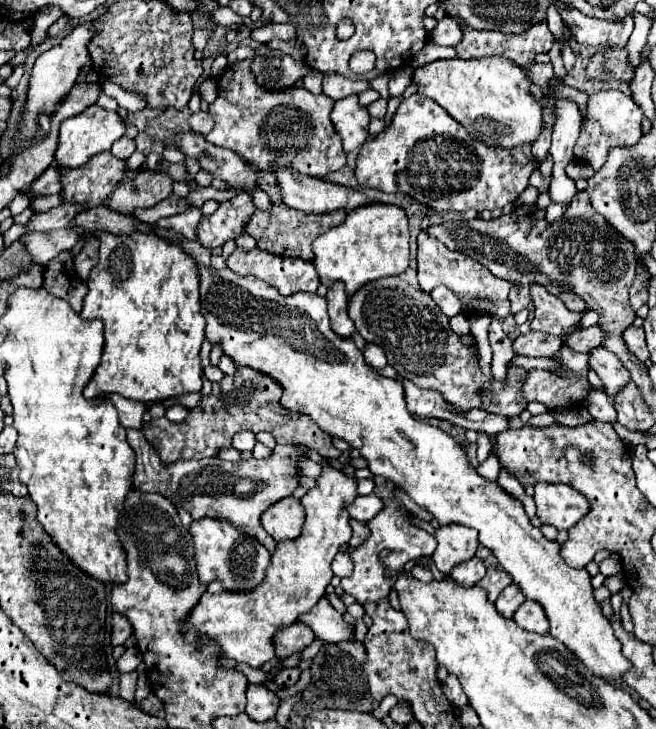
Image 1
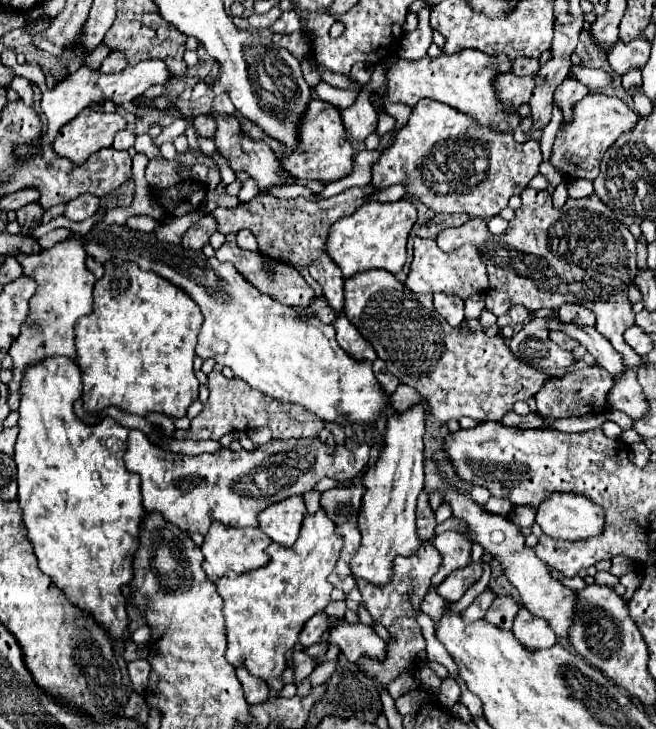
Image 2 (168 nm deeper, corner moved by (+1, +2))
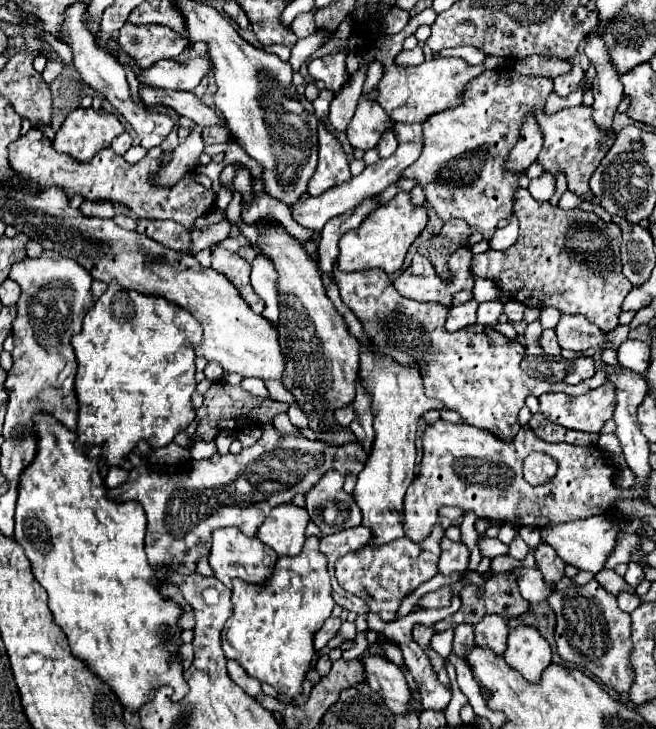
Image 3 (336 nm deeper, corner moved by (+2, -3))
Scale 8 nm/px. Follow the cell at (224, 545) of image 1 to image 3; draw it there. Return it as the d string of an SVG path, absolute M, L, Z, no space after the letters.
M221 528L213 532L209 564L215 572L215 578L221 580L225 586L231 586L233 578L241 578L251 584L263 584L269 578L269 572L273 570L275 560L277 560L277 552L273 552L273 548L269 548L267 544L261 544L257 536L247 538L237 528Z

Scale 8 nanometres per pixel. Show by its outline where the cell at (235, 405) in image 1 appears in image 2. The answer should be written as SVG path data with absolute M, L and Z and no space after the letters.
M212 371L208 375L208 389L210 397L204 405L204 411L192 419L188 431L176 431L174 439L220 439L226 433L234 431L248 431L254 427L270 427L272 437L276 439L290 439L290 437L316 437L316 433L324 427L318 417L296 404L286 404L266 399L260 391L250 389L248 383L242 379L226 379L222 373Z

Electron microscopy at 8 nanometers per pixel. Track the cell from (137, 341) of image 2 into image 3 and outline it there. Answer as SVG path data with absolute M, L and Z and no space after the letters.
M113 280L107 292L85 314L81 332L71 338L71 346L79 362L75 376L79 444L103 444L103 460L111 466L119 466L139 440L147 440L151 448L167 446L179 430L195 420L191 394L195 390L195 344L199 342L203 342L203 328L185 308L165 300L163 296L127 290Z

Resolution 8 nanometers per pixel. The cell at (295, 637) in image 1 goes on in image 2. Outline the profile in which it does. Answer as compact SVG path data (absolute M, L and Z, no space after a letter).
M326 613L314 615L314 617L304 625L304 629L302 629L302 633L300 633L300 645L312 647L312 645L320 643L320 639L322 639L322 635L328 631L328 627L330 627L330 623L328 623L328 615L326 615Z

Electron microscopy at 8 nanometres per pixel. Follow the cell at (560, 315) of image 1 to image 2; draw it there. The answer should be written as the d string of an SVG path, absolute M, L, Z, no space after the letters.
M558 317L556 319L548 319L548 325L550 325L550 329L564 331L572 339L580 341L580 345L584 345L588 349L588 353L592 353L596 363L600 367L604 367L612 375L612 379L622 377L624 371L628 369L622 363L622 355L618 355L618 351L614 351L614 347L610 345L610 341L604 339L594 327L574 327L572 323L564 325L564 323L560 323Z

